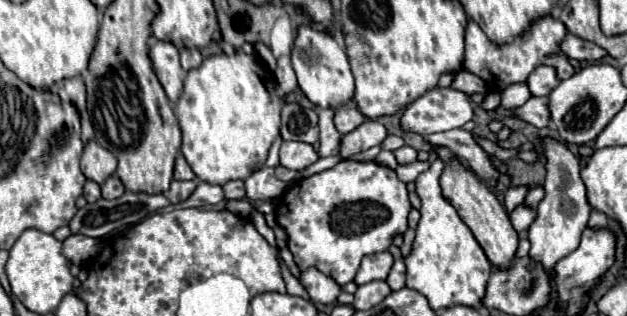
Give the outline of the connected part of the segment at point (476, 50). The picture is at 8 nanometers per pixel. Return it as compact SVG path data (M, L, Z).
M543 16L539 20L533 20L531 26L521 34L519 40L515 40L511 44L493 44L485 36L485 32L473 20L469 20L467 36L465 36L463 68L467 72L483 78L489 92L501 92L503 88L507 88L513 82L525 82L529 72L533 68L537 68L539 64L555 66L557 68L557 78L565 80L567 76L571 76L575 72L573 66L569 64L569 58L559 50L559 42L563 40L565 34L567 34L567 30L559 20L553 20L551 16Z

